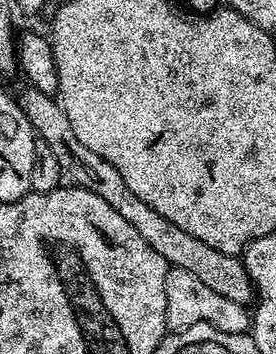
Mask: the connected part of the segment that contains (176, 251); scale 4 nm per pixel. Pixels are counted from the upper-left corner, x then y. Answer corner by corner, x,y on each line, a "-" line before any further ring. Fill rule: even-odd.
32,88
25,90
23,95
18,95
19,107
25,112
29,124
35,129
38,141
49,144
53,157
57,159
57,164
61,168
63,178
70,185
80,186
82,190
93,192
93,196
101,196
101,200
105,200
105,204
109,204
113,212
118,212
140,234
141,240
145,240
145,244
149,244
149,248
157,252
157,256
167,261
168,267
185,268
185,272
197,276
201,284
213,288
213,292
225,296
225,300
233,300
233,304
247,306
252,301
251,277
243,267
242,257
217,252
217,248
197,240
197,236
192,236
190,232
177,228
177,224
165,220
161,212
153,212
153,208
149,208
145,200
129,192
129,184
121,180
121,172
117,172
113,164
101,160
97,152
89,152
89,148
85,148
85,144
77,140
77,135
73,133
73,124
69,124
69,116
65,116
62,106
52,95
42,94

